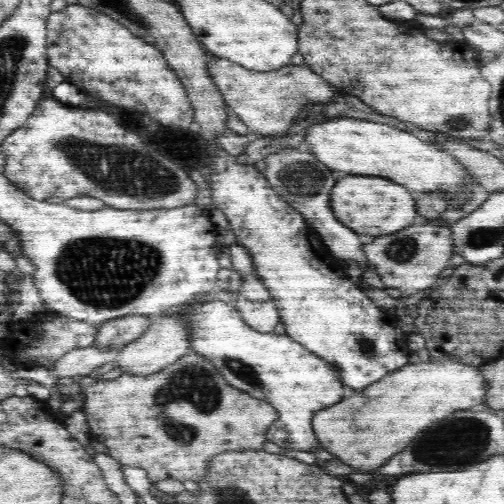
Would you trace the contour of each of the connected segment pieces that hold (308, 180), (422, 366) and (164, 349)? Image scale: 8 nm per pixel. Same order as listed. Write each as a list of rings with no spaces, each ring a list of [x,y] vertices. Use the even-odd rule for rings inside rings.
[[[301,148],[281,149],[279,152],[268,154],[264,162],[265,175],[272,188],[276,189],[276,192],[289,206],[296,208],[296,211],[302,214],[305,222],[310,224],[316,234],[324,240],[326,248],[336,258],[354,260],[362,268],[362,272],[366,272],[368,258],[362,250],[362,242],[360,242],[358,234],[352,232],[350,228],[344,228],[344,224],[340,224],[336,220],[336,216],[332,214],[332,208],[329,207],[329,194],[332,192],[333,185],[336,184],[336,180],[332,177],[333,170],[322,164],[315,154]]]
[[[442,358],[440,362],[430,359],[426,362],[408,363],[392,375],[385,376],[370,387],[352,392],[350,398],[344,398],[334,406],[313,413],[312,428],[321,448],[333,454],[342,464],[348,464],[354,471],[372,473],[378,471],[394,454],[402,452],[416,432],[430,426],[434,420],[446,418],[454,410],[466,410],[482,404],[486,396],[487,384],[481,375],[481,367],[464,364],[458,359]]]
[[[152,318],[150,328],[146,329],[137,340],[125,344],[117,357],[103,366],[110,370],[120,368],[123,372],[128,372],[134,376],[154,375],[160,372],[169,364],[175,363],[176,360],[184,355],[190,354],[189,350],[189,332],[186,332],[186,325],[181,322],[180,318]]]

